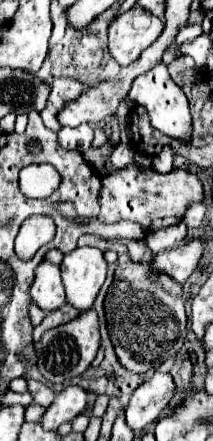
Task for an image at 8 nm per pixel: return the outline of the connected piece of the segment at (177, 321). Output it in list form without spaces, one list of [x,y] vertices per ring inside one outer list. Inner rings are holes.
[[[117,243],[111,247],[117,251],[119,259],[117,259],[117,269],[115,269],[115,279],[109,285],[109,291],[105,297],[107,329],[115,345],[115,353],[119,355],[119,361],[123,363],[123,367],[127,367],[127,371],[131,373],[147,373],[147,371],[153,371],[163,361],[173,359],[185,341],[187,315],[183,307],[183,287],[175,283],[175,279],[171,279],[169,275],[153,275],[151,261],[143,261],[143,263],[131,261],[125,245]]]

